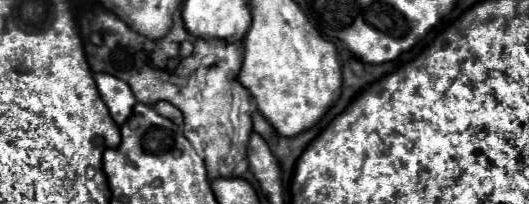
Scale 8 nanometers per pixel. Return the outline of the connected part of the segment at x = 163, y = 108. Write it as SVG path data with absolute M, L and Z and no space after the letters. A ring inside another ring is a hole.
M157 102L155 106L153 106L161 116L165 116L165 118L169 118L169 120L173 120L175 124L181 124L183 122L183 114L173 106L173 104L169 104L169 102Z

